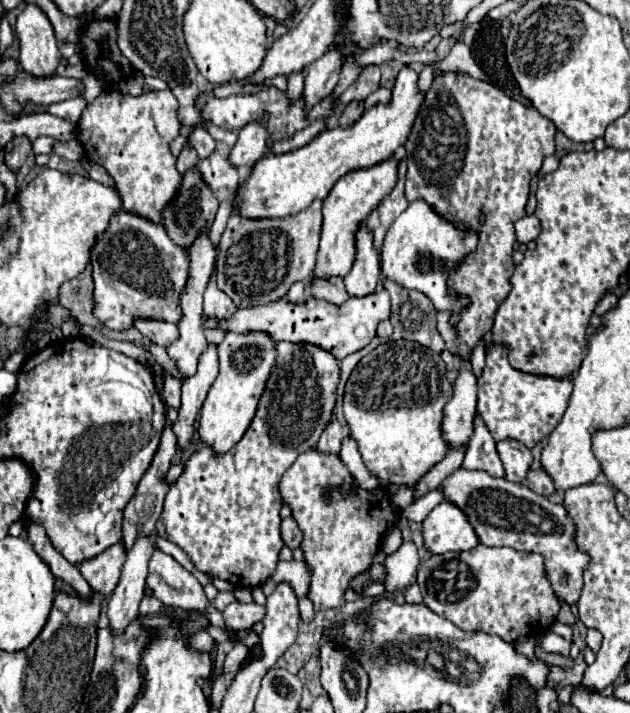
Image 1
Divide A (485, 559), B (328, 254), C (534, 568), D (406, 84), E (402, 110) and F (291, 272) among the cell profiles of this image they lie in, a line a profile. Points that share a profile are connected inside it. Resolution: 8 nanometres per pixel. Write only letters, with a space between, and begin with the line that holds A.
A C
B
D E
F

